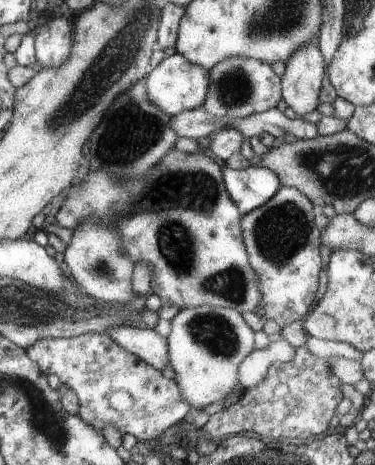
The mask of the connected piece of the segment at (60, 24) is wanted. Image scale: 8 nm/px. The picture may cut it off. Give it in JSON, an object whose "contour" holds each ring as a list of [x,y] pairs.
{"contour":[[[54,18],[35,37],[36,61],[44,69],[61,68],[71,58],[74,28],[66,18]]]}

